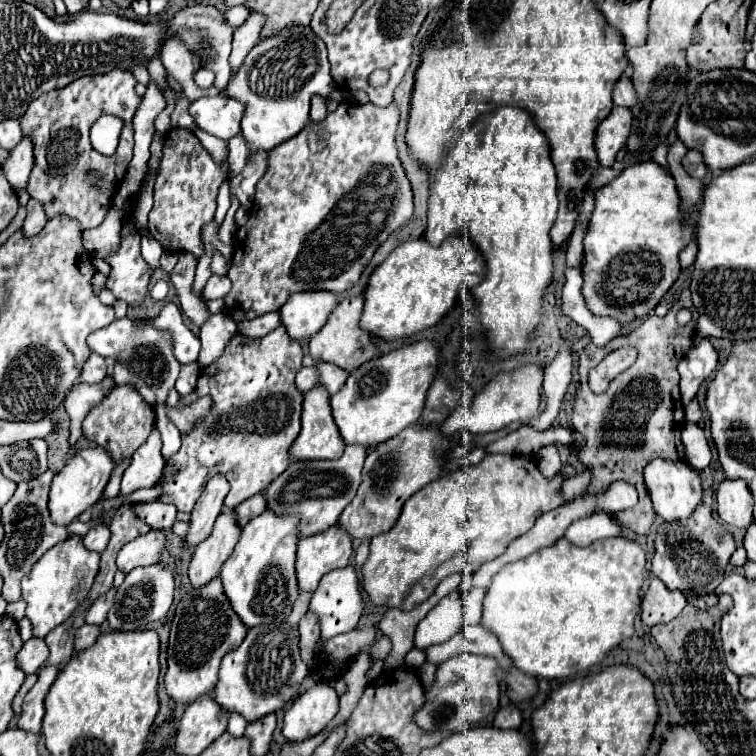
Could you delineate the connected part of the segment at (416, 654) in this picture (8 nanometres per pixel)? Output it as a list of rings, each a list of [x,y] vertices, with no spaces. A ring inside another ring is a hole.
[[[412,648],[412,650],[406,654],[406,662],[408,662],[408,666],[418,668],[418,666],[424,664],[424,660],[426,660],[426,652],[420,650],[420,648]]]

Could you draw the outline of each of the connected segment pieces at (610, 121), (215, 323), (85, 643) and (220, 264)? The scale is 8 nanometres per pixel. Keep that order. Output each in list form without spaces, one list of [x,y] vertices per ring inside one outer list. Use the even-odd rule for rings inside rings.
[[[614,106],[610,116],[606,116],[606,120],[602,120],[602,126],[598,126],[594,148],[598,152],[598,162],[602,168],[612,166],[616,154],[626,144],[626,138],[630,134],[630,124],[632,124],[630,110]]]
[[[224,314],[210,316],[210,320],[200,328],[202,348],[200,348],[198,364],[206,368],[206,364],[214,362],[234,334],[236,334],[236,322],[232,322]]]
[[[82,624],[82,626],[76,630],[76,636],[74,636],[74,650],[76,650],[76,652],[80,652],[80,650],[90,648],[90,646],[96,642],[98,634],[100,634],[98,626]]]
[[[214,252],[212,257],[211,270],[213,274],[226,275],[230,268],[231,261],[223,257],[219,252]]]

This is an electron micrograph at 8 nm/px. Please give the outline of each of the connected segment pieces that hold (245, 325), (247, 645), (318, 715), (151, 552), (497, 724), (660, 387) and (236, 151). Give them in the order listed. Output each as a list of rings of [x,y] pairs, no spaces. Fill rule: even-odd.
[[[268,312],[266,316],[238,322],[238,330],[248,338],[262,338],[278,326],[280,326],[280,314],[278,312]]]
[[[250,628],[244,642],[236,650],[228,652],[220,664],[220,678],[212,698],[228,714],[242,714],[246,722],[254,722],[284,708],[286,702],[298,694],[302,680],[308,676],[308,666],[300,658],[296,630],[288,628],[284,634],[272,636],[268,646],[264,644],[264,632],[260,628]]]
[[[316,684],[300,694],[284,714],[282,734],[288,742],[302,742],[320,734],[338,712],[338,694],[330,684]]]
[[[150,530],[144,536],[138,536],[136,540],[128,542],[120,552],[118,552],[118,570],[128,574],[138,566],[150,566],[160,560],[162,548],[164,548],[164,534],[160,530]]]
[[[516,706],[500,708],[494,716],[494,728],[500,728],[500,730],[516,730],[520,726],[520,722],[522,722],[522,714]]]
[[[684,290],[680,294],[680,300],[676,306],[668,312],[666,318],[658,318],[656,314],[650,314],[640,328],[636,328],[630,336],[620,336],[608,342],[606,346],[598,348],[594,344],[588,344],[580,354],[580,382],[574,394],[574,412],[570,426],[574,432],[578,432],[578,462],[586,466],[586,470],[592,474],[592,480],[586,488],[586,494],[602,494],[610,482],[624,480],[636,486],[638,490],[638,504],[634,508],[628,508],[626,512],[612,512],[610,516],[628,532],[634,532],[638,536],[644,536],[654,520],[656,512],[652,510],[652,502],[648,496],[648,490],[644,486],[642,470],[644,466],[662,456],[662,458],[684,458],[684,448],[680,442],[680,432],[684,424],[682,408],[676,406],[674,400],[678,396],[672,396],[672,388],[678,388],[678,362],[684,358],[684,354],[692,346],[692,334],[696,330],[694,320],[696,308],[692,306],[690,292]],[[678,308],[688,308],[692,312],[692,320],[686,326],[680,326],[676,322]],[[622,344],[634,346],[638,350],[636,362],[618,374],[606,392],[594,394],[588,388],[586,372],[590,370],[586,362],[600,362],[606,354],[610,354],[616,348],[622,348]]]
[[[238,134],[232,140],[228,140],[230,146],[230,156],[228,156],[228,166],[230,166],[230,178],[238,176],[244,170],[246,158],[248,158],[248,146],[246,140]]]

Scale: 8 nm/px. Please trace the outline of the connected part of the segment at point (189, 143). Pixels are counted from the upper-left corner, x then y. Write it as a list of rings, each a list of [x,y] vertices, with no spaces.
[[[172,128],[164,136],[164,156],[154,184],[154,208],[148,220],[148,232],[168,252],[192,252],[202,256],[200,230],[214,218],[216,196],[222,184],[222,170],[212,160],[200,140],[186,128]]]

